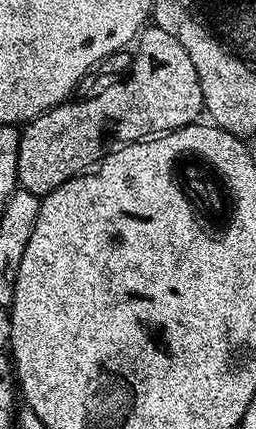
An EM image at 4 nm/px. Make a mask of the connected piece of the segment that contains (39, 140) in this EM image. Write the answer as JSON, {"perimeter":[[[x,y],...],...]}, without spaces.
{"perimeter":[[[153,23],[141,30],[135,42],[135,48],[137,48],[137,54],[133,57],[133,66],[122,81],[99,90],[94,97],[85,97],[82,101],[77,101],[78,99],[62,101],[61,104],[48,109],[46,113],[28,122],[21,129],[19,163],[17,164],[17,184],[20,188],[31,191],[39,198],[46,197],[51,191],[55,191],[55,187],[86,172],[102,156],[106,148],[104,145],[112,137],[117,140],[117,143],[144,141],[162,133],[174,133],[176,129],[194,124],[200,118],[197,116],[202,116],[205,105],[199,77],[182,44]]]}

